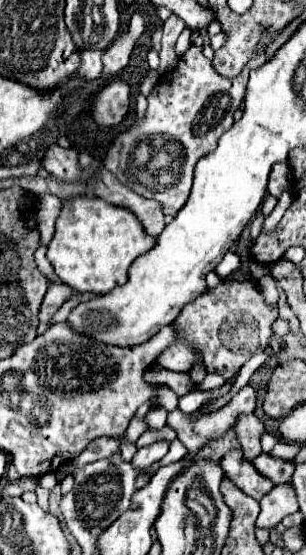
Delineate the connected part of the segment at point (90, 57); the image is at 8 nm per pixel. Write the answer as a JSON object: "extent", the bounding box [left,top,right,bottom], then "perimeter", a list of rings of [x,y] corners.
{"extent":[77,50,105,80],"perimeter":[[[89,50],[89,52],[83,52],[83,62],[81,62],[81,68],[77,74],[85,76],[87,80],[95,80],[101,70],[103,70],[103,64],[101,64],[101,58],[103,58],[105,50]]]}

